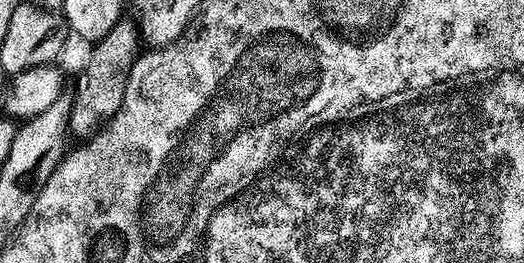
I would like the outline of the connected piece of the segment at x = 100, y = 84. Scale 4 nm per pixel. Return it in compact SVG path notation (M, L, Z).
M130 19L118 21L109 35L94 42L92 49L95 50L88 55L87 66L79 77L79 87L73 91L69 129L74 136L76 133L79 139L86 138L119 110L131 68L141 52L139 43L141 44L140 26Z

